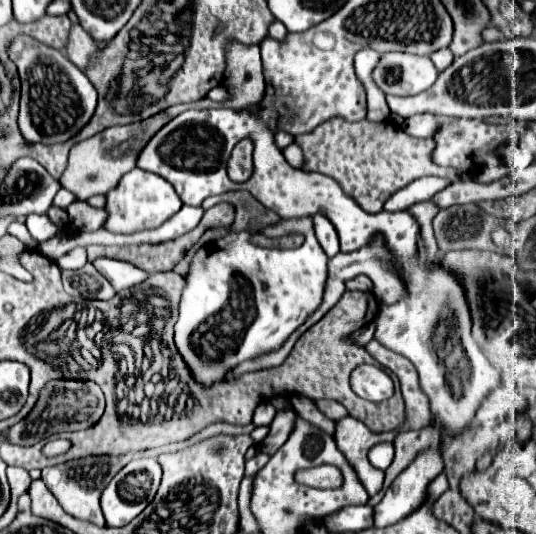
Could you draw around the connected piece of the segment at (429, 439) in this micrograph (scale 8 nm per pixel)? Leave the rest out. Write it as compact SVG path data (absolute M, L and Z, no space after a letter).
M432 425L424 427L421 430L410 430L410 432L398 434L396 440L394 440L394 448L396 448L394 462L386 470L386 478L384 478L382 490L368 500L368 506L376 506L382 500L382 496L388 490L388 486L392 484L392 480L416 458L416 454L420 450L424 450L428 446L434 446L434 444L440 444L441 441L440 432Z

